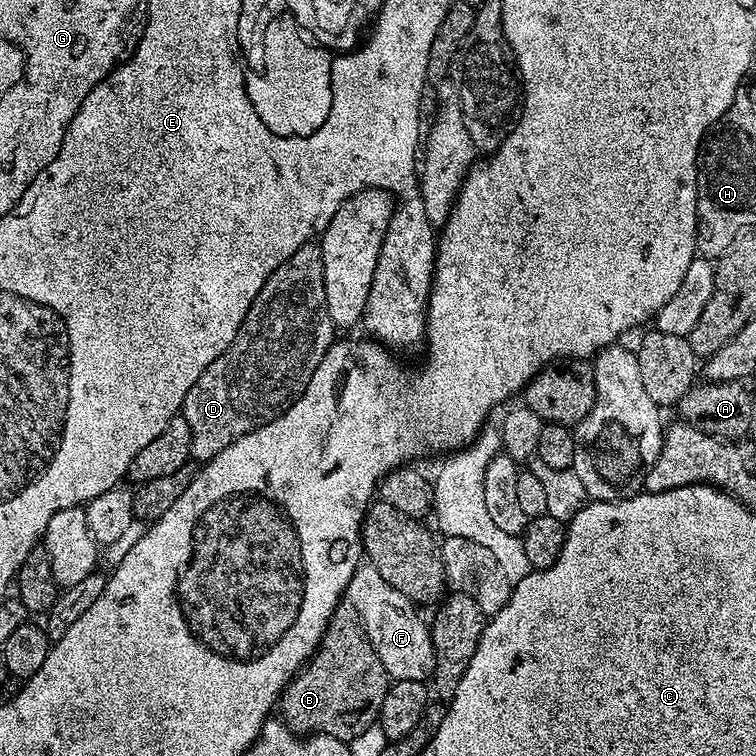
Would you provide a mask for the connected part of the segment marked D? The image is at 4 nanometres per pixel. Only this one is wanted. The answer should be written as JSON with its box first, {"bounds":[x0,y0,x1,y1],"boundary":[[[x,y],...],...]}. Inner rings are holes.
{"bounds":[182,242,334,462],"boundary":[[[316,242],[303,244],[278,270],[266,278],[262,290],[258,290],[258,298],[250,306],[246,318],[240,324],[238,334],[234,334],[234,342],[226,346],[226,350],[190,386],[190,394],[186,394],[182,414],[186,422],[190,422],[191,459],[203,462],[222,454],[226,446],[230,446],[238,438],[274,422],[288,409],[288,405],[306,390],[310,382],[310,374],[318,370],[318,362],[326,354],[326,350],[334,342],[334,325],[326,310],[326,286],[322,282],[322,254]]]}

